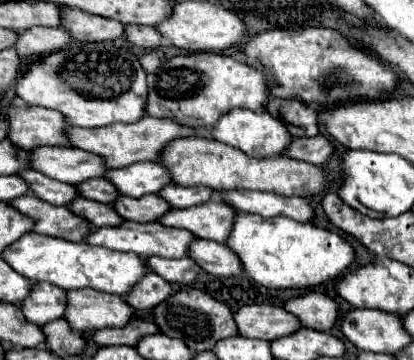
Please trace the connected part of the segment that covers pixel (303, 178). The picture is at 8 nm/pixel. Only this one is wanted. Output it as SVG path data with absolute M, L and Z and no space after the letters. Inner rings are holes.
M186 136L180 140L172 140L160 152L160 164L170 168L170 176L180 186L208 186L212 190L260 190L260 192L274 192L282 196L312 196L326 190L326 174L314 166L304 164L300 160L290 160L286 156L274 156L266 160L256 160L238 152L238 148L216 142L212 138L202 136Z

